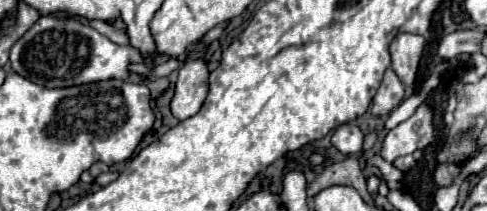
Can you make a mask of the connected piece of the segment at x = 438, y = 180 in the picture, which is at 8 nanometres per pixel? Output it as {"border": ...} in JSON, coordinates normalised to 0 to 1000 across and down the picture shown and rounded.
{"border":[[[901,777],[891,820],[891,853],[899,886],[918,886],[928,872],[934,839],[945,820],[947,791],[936,777]]]}

